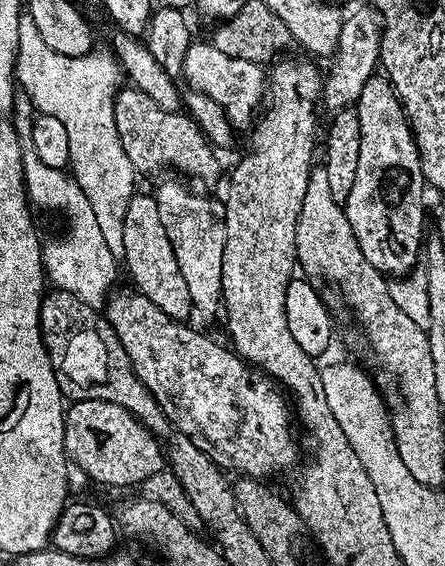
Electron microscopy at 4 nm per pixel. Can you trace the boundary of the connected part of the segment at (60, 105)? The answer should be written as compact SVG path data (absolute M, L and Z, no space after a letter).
M30 17L23 18L18 38L18 65L16 83L26 90L28 98L34 102L35 112L56 117L68 129L68 149L70 150L69 170L72 178L78 182L79 189L84 191L86 201L92 205L92 213L96 225L100 225L102 243L116 257L124 256L124 213L128 201L136 194L134 179L136 172L132 161L128 161L128 153L120 141L120 133L116 131L114 116L114 99L117 98L124 83L124 72L115 56L109 50L95 49L88 55L72 57L65 51L53 51L44 45L44 37L36 29Z

